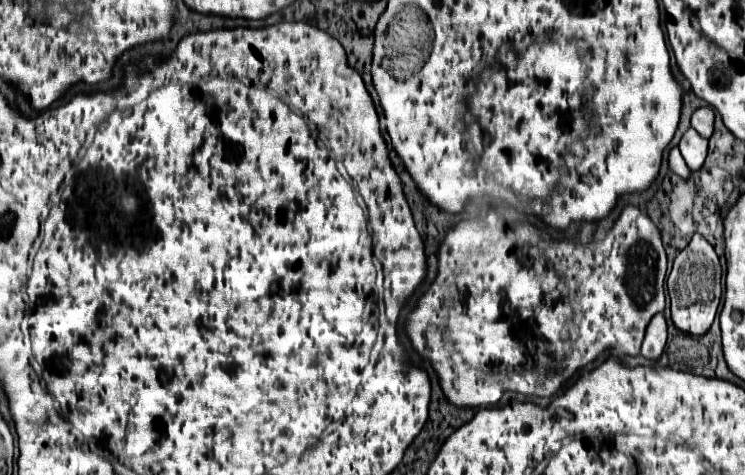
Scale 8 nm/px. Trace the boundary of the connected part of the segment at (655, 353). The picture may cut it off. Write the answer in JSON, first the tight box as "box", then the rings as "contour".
{"box":[642,314,668,360],"contour":[[[656,314],[652,318],[652,322],[648,324],[646,328],[646,338],[644,338],[644,344],[642,344],[642,354],[650,360],[658,360],[664,346],[666,346],[666,340],[668,340],[668,324],[666,324],[666,318],[664,314]]]}

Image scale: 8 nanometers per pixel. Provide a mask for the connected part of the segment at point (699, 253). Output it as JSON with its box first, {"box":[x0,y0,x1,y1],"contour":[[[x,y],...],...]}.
{"box":[668,234,722,336],"contour":[[[694,234],[690,244],[674,258],[674,266],[668,276],[668,294],[672,302],[672,322],[676,324],[676,328],[694,336],[706,334],[720,304],[722,266],[714,248],[704,236]]]}

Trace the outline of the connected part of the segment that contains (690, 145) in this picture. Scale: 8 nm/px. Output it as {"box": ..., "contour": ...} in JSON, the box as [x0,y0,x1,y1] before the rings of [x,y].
{"box":[680,128,708,172],"contour":[[[688,128],[680,140],[680,152],[692,172],[698,172],[708,154],[708,140],[702,138],[694,128]]]}

